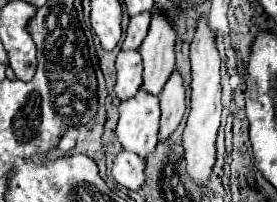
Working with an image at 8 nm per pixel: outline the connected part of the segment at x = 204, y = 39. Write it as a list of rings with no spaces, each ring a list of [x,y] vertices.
[[[198,19],[196,35],[190,45],[190,61],[192,61],[192,101],[190,101],[190,117],[184,129],[184,157],[186,167],[192,179],[198,185],[204,185],[212,173],[216,161],[216,133],[220,127],[220,113],[222,113],[222,87],[220,87],[220,53],[216,49],[216,37],[206,19]]]

